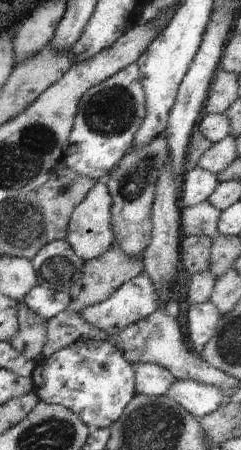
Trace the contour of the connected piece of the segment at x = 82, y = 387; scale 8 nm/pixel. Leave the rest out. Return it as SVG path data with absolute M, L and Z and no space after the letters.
M106 340L79 341L57 351L36 363L31 378L40 401L68 408L90 429L110 428L136 395L134 367Z

